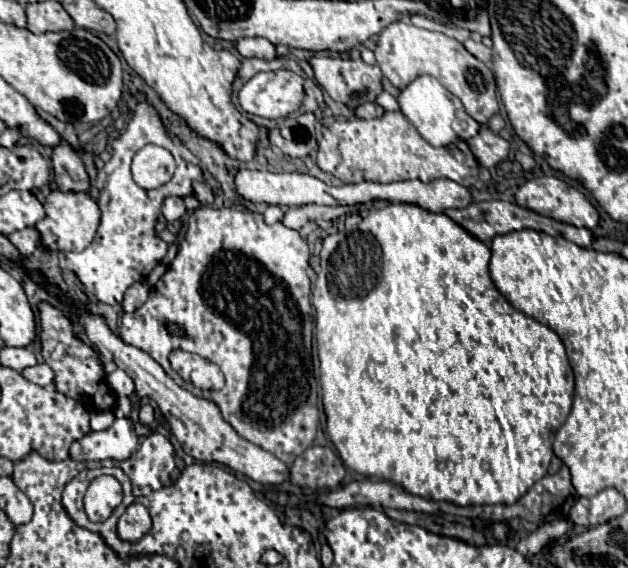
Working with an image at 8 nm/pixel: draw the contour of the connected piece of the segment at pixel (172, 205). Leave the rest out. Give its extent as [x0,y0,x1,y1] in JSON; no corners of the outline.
[161,198,187,222]

